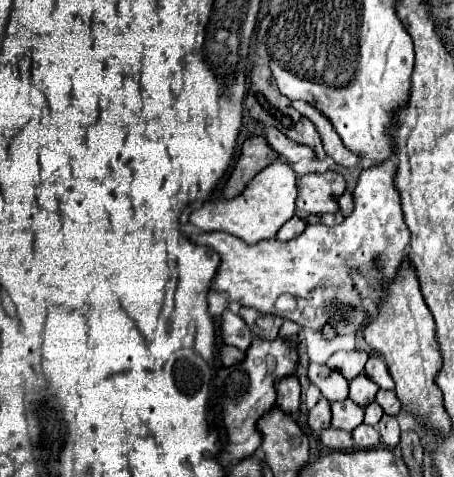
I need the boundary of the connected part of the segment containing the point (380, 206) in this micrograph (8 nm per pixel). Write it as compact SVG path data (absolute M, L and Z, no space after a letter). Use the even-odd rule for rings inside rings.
M387 158L383 164L375 164L361 172L352 193L354 209L339 226L309 224L303 234L289 242L265 240L257 244L245 244L227 232L189 234L187 238L193 244L209 246L221 256L211 290L225 292L229 302L239 302L241 306L255 308L263 314L279 314L311 330L321 330L321 326L329 322L335 326L339 336L357 332L361 324L365 324L367 314L347 270L359 268L371 282L393 278L409 244L401 196L393 184L395 166L397 162ZM373 260L381 260L381 272L375 272ZM283 292L297 300L297 308L293 312L275 310L273 304Z

